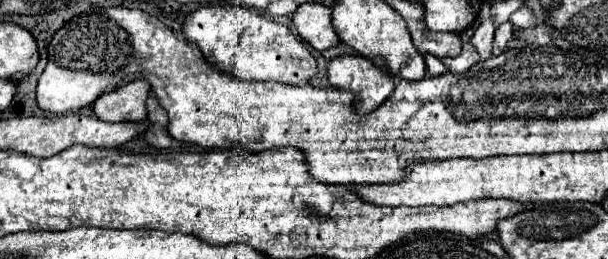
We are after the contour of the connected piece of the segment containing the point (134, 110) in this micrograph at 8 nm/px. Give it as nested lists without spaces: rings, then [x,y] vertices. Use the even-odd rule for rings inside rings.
[[[140,78],[124,84],[118,90],[106,92],[98,96],[92,104],[94,114],[104,122],[122,122],[122,120],[146,120],[146,96],[150,92],[150,84]]]

